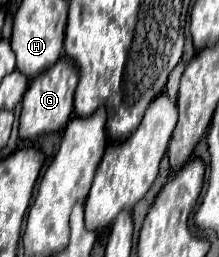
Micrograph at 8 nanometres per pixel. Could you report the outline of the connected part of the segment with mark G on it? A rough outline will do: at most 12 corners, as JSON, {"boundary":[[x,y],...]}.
{"boundary":[[66,56],[22,98],[20,138],[58,132],[72,114],[78,68]]}

